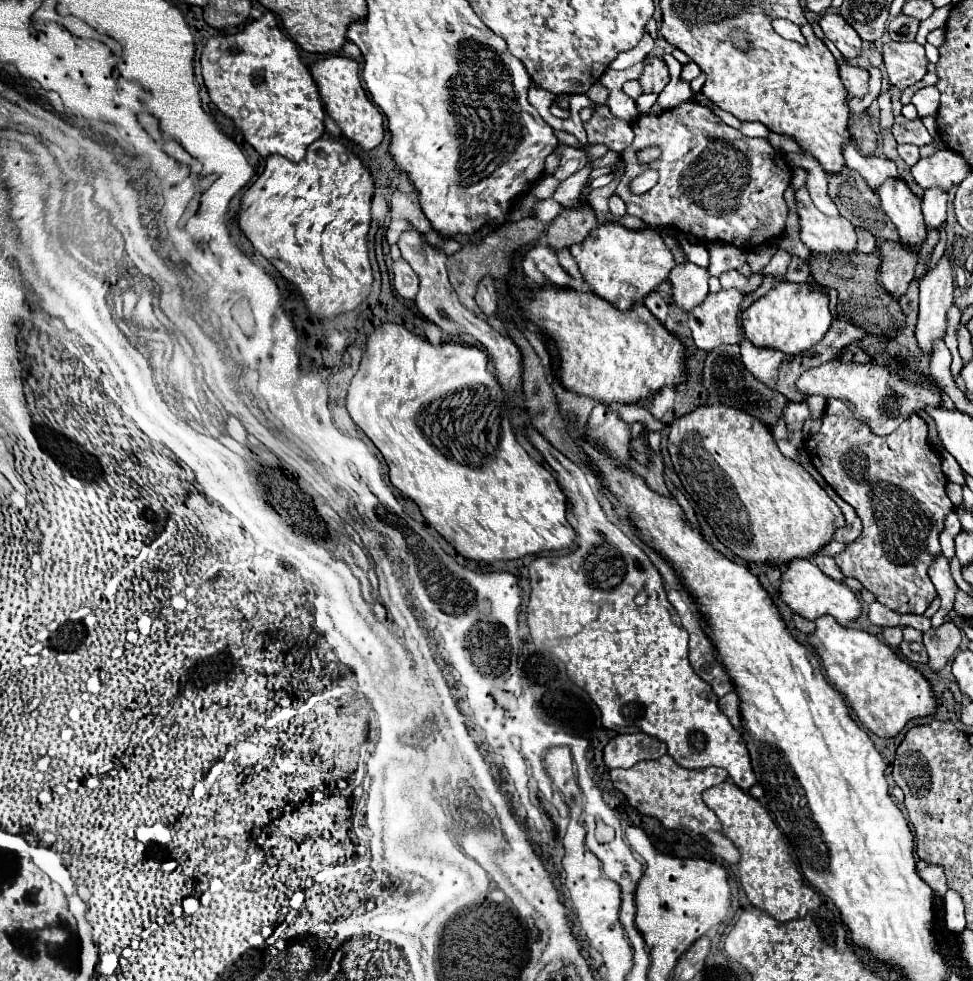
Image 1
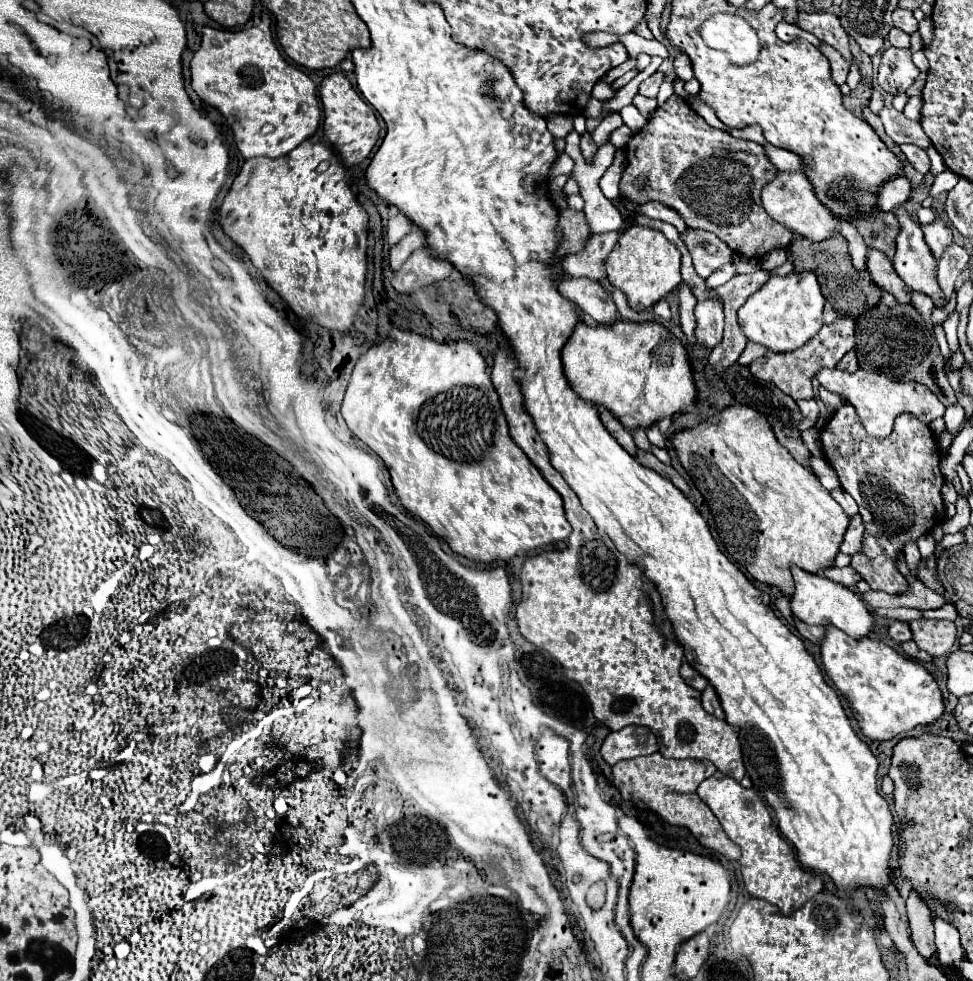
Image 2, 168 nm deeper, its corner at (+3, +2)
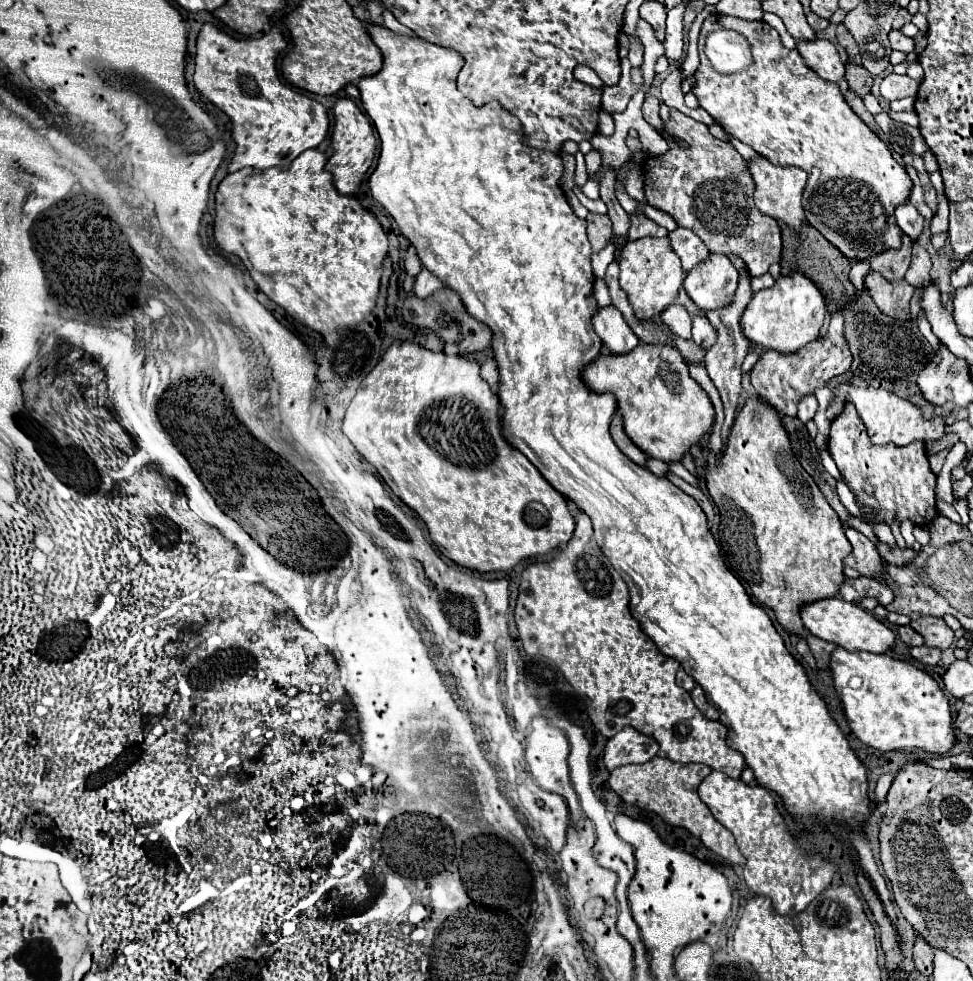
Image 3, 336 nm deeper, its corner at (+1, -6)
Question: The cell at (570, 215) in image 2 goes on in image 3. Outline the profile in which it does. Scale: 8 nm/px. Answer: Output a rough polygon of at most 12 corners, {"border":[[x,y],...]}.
{"border":[[587,215],[587,235],[593,253],[613,235],[607,215]]}

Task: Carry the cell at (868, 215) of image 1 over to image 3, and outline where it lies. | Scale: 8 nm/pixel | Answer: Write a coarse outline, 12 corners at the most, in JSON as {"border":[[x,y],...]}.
{"border":[[903,235],[899,249],[869,261],[887,281],[903,279],[911,265],[913,241]]}

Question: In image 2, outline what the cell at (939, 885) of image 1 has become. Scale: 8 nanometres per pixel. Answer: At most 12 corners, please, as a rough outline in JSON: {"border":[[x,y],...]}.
{"border":[[917,891],[907,897],[911,941],[929,959],[935,953],[933,917]]}

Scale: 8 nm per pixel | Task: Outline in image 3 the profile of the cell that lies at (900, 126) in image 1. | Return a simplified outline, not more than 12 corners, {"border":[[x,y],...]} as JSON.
{"border":[[885,111],[875,121],[895,153],[929,149],[917,127],[897,123]]}

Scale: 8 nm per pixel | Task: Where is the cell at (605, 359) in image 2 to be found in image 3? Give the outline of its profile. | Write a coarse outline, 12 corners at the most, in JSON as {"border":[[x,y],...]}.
{"border":[[639,343],[581,371],[613,393],[627,437],[679,461],[715,413],[673,345]]}

